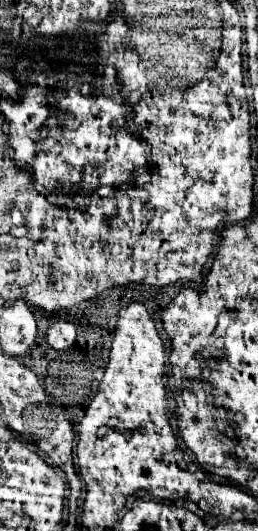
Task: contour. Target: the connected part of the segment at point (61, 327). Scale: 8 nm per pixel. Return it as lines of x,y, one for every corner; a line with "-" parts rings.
56,320
50,326
46,340
54,350
66,350
76,342
76,326
68,320

